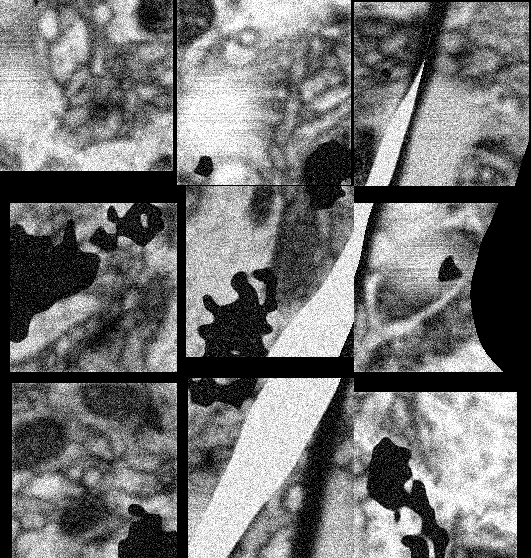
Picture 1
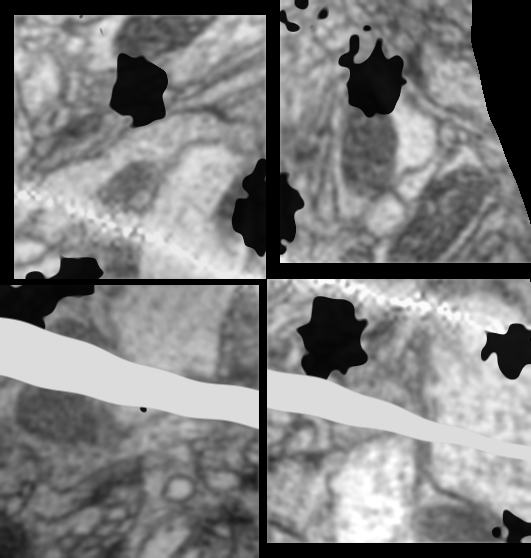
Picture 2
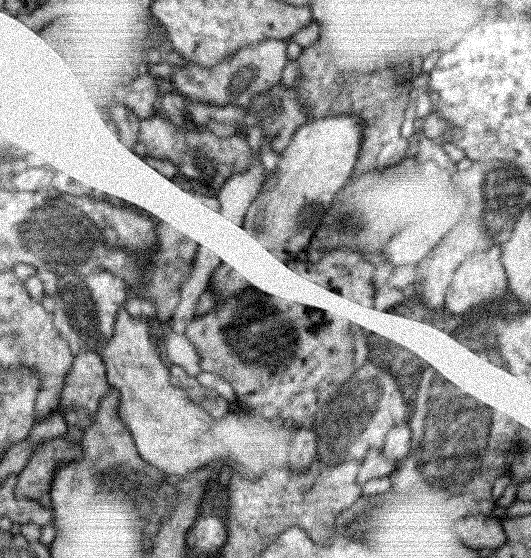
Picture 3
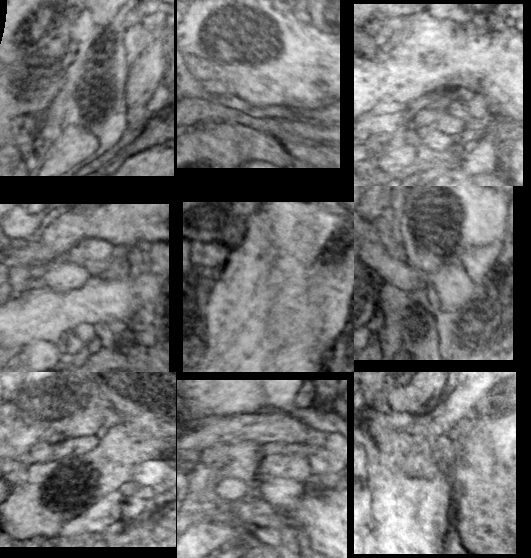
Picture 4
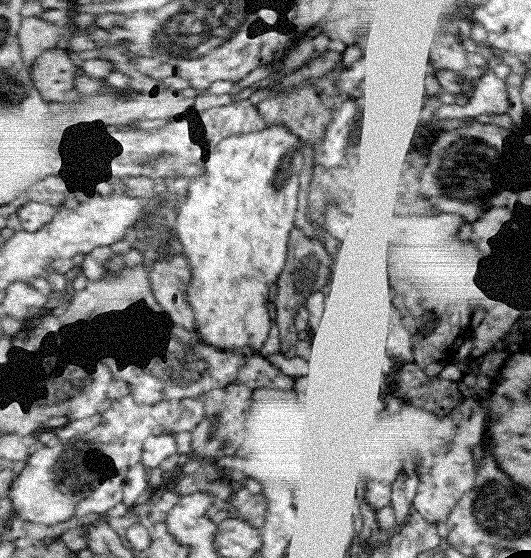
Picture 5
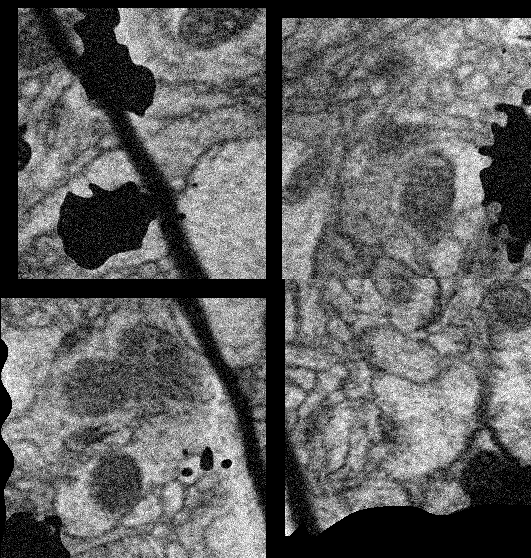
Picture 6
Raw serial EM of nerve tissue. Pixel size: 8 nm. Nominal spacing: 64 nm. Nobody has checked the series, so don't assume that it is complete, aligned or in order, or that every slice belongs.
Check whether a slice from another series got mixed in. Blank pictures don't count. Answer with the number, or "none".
3

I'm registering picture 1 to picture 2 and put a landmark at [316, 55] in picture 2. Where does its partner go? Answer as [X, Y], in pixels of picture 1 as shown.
[303, 116]

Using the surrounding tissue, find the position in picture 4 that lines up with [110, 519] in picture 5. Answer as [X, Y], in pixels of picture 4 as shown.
[105, 536]

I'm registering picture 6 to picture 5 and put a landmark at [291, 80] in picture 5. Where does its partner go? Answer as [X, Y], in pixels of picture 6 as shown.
[303, 102]

